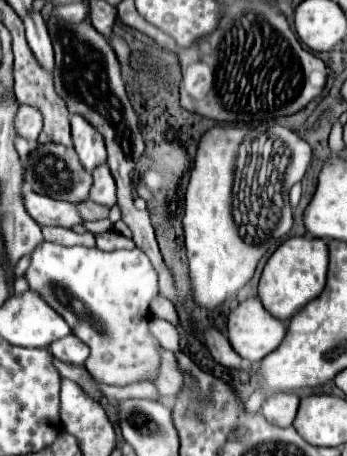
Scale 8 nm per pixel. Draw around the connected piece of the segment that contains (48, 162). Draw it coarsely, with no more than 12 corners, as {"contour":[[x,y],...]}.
{"contour":[[42,142],[24,178],[34,192],[72,204],[92,176],[74,148]]}

